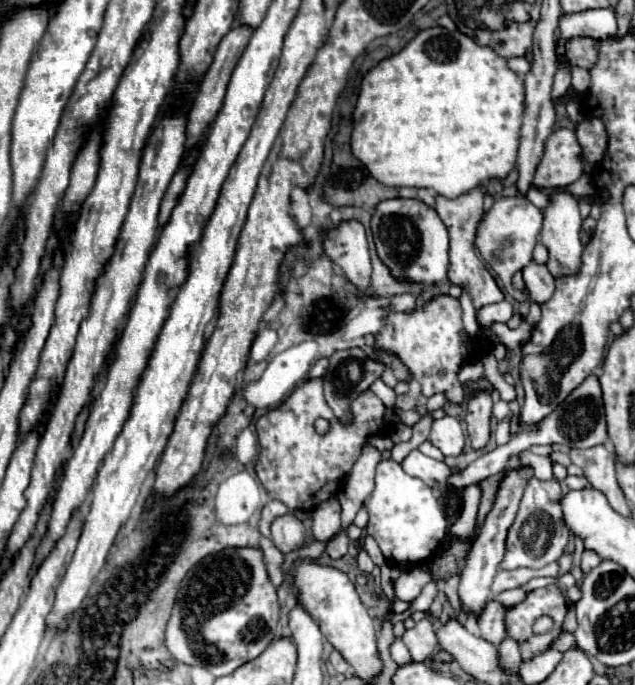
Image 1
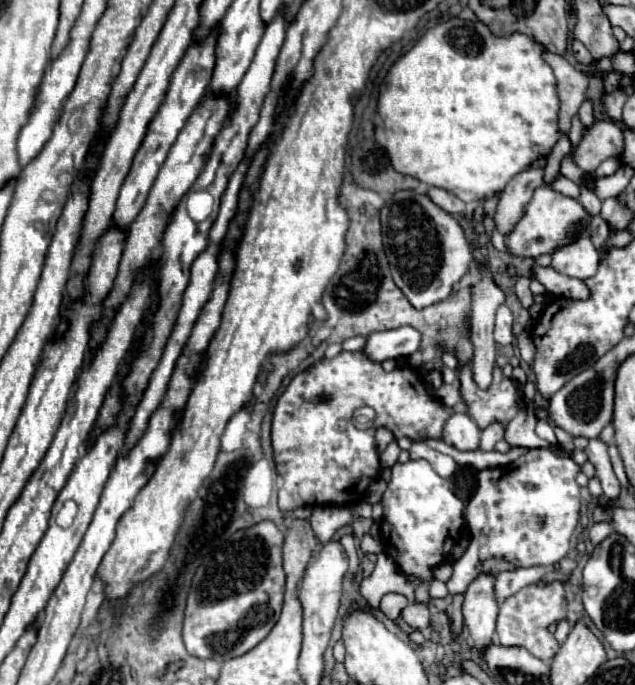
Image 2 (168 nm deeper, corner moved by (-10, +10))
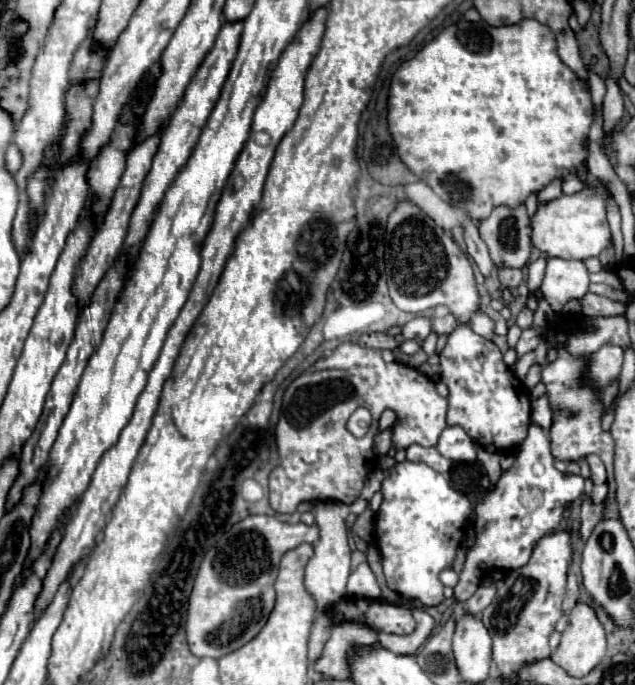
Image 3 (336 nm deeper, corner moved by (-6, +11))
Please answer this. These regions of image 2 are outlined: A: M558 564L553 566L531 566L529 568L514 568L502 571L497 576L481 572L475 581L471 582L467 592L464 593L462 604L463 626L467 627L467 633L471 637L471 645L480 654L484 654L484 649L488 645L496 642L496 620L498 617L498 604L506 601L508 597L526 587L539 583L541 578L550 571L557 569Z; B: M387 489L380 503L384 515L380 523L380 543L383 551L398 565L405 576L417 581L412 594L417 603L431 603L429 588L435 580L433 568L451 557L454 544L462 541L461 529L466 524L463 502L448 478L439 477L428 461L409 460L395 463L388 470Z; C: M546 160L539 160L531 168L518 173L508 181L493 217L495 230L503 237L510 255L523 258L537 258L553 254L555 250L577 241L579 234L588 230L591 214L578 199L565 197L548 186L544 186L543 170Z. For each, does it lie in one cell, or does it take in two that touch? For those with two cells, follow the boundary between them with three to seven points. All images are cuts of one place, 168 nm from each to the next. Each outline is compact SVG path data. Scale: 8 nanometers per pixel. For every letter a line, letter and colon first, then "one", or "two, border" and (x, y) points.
A: two, border (495, 576), (493, 594), (494, 599), (498, 603)
B: one
C: two, border (543, 186), (541, 185), (533, 193), (524, 209), (523, 215), (506, 238)

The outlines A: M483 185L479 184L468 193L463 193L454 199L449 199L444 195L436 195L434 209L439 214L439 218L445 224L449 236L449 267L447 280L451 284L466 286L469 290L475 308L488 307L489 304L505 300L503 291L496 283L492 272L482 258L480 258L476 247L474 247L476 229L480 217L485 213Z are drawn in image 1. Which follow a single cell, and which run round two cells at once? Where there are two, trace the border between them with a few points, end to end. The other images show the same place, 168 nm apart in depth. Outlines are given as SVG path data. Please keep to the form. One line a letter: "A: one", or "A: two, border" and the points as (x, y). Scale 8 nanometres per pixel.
A: one

